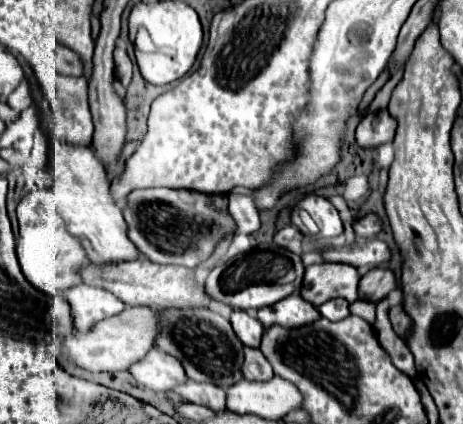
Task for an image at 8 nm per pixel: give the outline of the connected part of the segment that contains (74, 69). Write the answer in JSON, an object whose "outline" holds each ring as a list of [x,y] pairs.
{"outline":[[[64,45],[58,47],[58,71],[62,75],[76,75],[76,77],[82,75],[80,57],[74,51],[70,51],[68,47],[64,47]]]}

